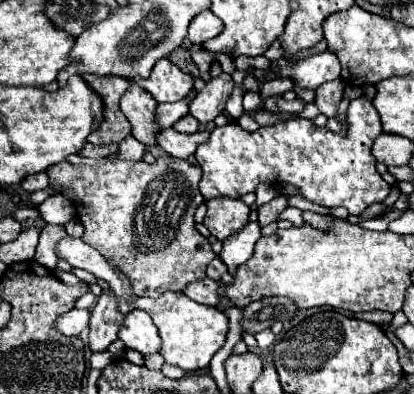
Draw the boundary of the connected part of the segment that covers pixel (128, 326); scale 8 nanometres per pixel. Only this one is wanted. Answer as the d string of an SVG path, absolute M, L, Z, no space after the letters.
M133 309L125 315L123 327L119 329L119 339L125 343L127 349L139 351L143 357L153 355L161 349L161 337L157 333L157 327L151 317L141 309Z

